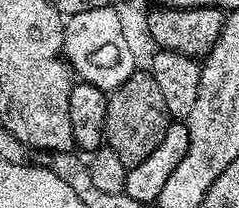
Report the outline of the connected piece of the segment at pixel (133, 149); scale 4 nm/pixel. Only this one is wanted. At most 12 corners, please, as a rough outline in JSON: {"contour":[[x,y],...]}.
{"contour":[[150,70],[107,95],[103,138],[141,165],[172,123]]}

